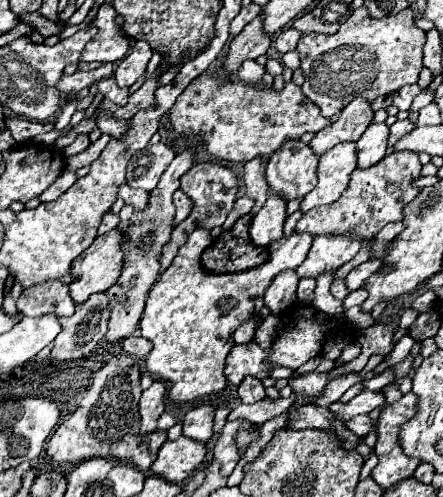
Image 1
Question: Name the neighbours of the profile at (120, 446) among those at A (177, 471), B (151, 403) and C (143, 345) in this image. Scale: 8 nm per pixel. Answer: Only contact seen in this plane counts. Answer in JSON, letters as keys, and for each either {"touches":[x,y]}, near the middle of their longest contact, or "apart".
{"A":{"touches":[156,457]},"B":{"touches":[140,415]},"C":{"touches":[132,356]}}

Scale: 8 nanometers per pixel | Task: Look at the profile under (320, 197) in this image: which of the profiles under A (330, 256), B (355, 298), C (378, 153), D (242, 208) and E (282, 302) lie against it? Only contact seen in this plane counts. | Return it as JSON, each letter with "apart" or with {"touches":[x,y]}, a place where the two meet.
{"A":"apart","B":"apart","C":{"touches":[356,154]},"D":"apart","E":"apart"}

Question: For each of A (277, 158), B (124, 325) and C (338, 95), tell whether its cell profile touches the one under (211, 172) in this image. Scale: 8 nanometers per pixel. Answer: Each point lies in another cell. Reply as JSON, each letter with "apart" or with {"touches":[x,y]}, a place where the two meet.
{"A":"apart","B":{"touches":[162,247]},"C":"apart"}

